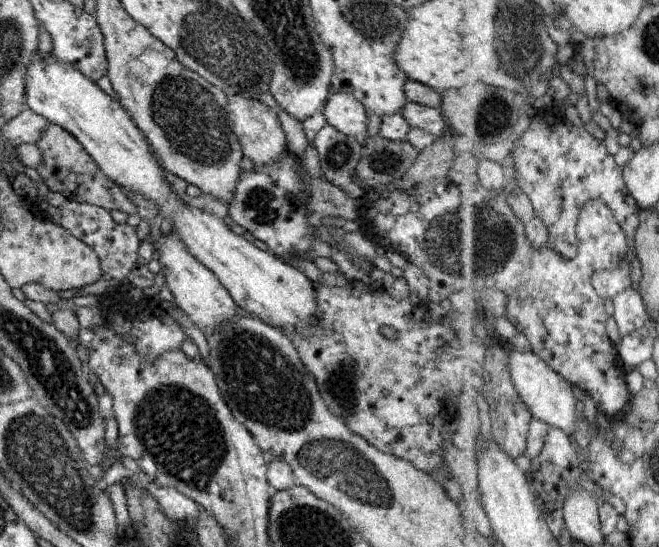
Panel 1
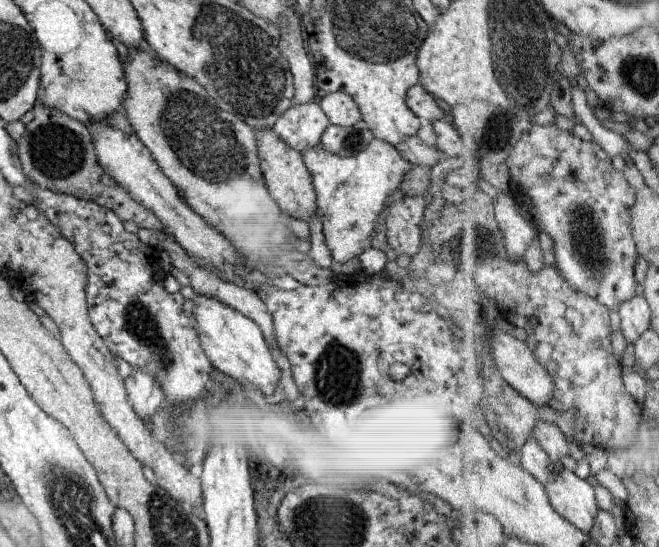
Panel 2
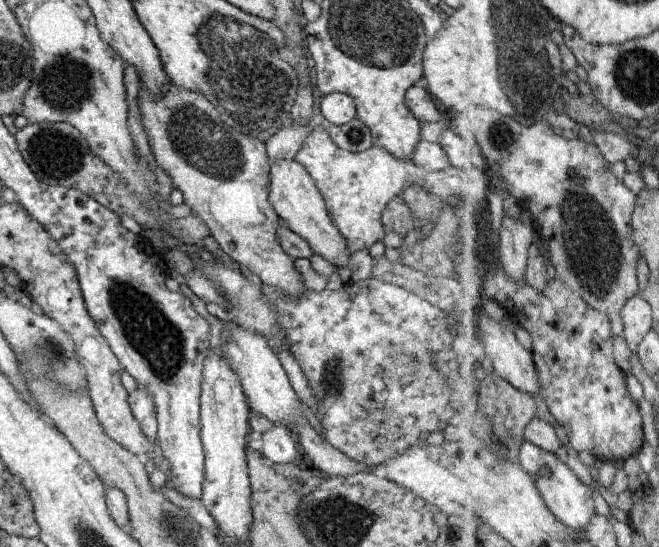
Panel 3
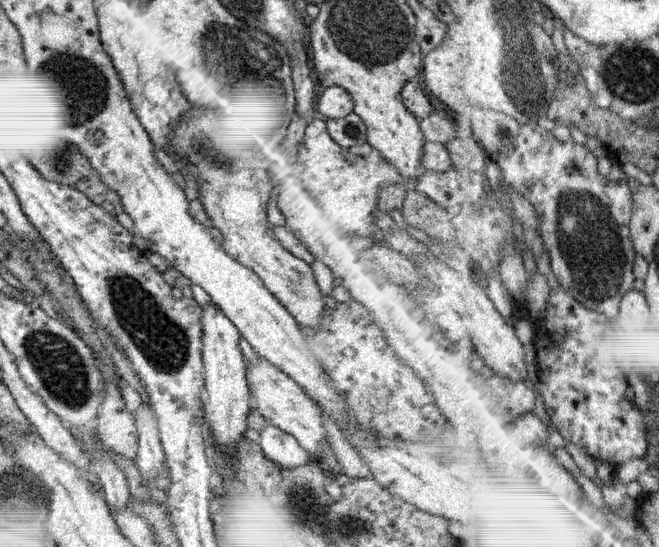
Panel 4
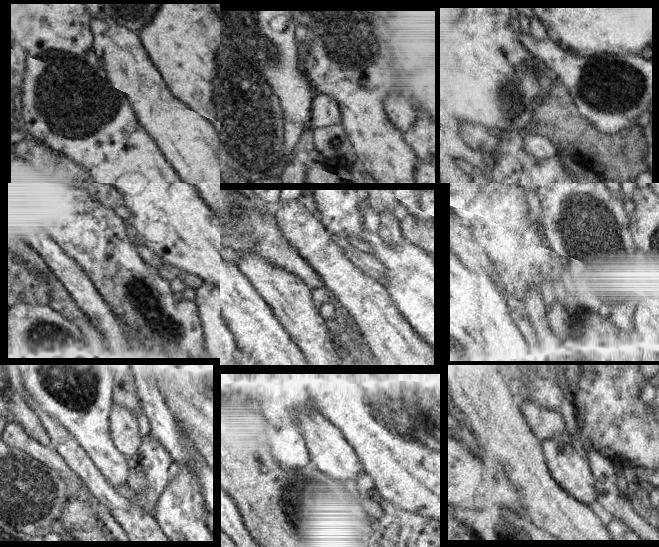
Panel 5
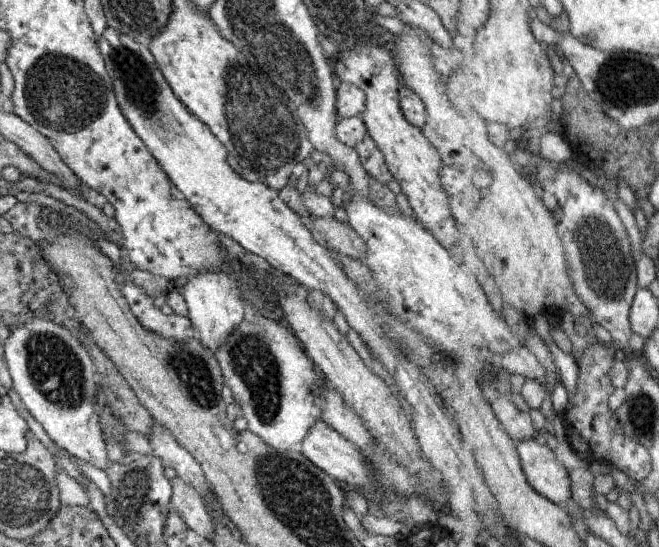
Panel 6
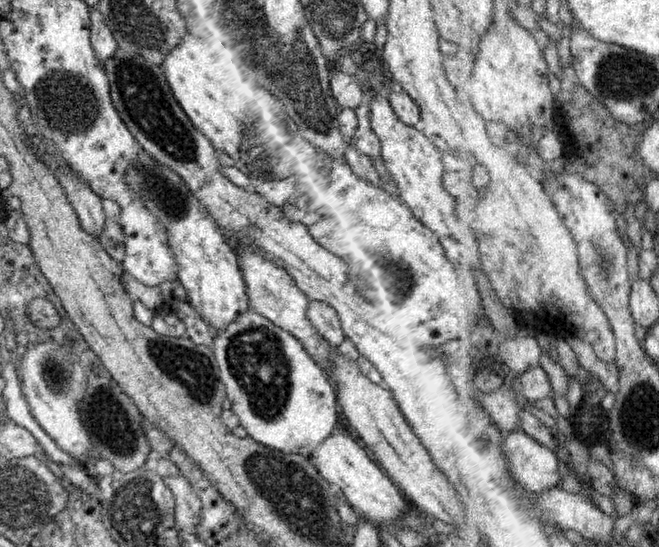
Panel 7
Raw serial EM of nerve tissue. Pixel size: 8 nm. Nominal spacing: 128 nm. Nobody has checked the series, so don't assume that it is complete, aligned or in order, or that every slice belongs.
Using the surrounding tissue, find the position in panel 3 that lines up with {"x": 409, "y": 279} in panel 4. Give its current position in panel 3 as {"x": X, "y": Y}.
{"x": 413, "y": 282}

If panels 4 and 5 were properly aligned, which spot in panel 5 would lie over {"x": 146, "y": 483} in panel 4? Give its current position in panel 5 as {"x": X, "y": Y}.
{"x": 150, "y": 477}

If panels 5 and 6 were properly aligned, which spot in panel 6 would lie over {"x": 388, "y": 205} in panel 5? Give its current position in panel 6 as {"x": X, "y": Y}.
{"x": 393, "y": 195}

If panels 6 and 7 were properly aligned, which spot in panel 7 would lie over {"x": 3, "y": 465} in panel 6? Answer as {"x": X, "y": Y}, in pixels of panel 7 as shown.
{"x": 6, "y": 471}

